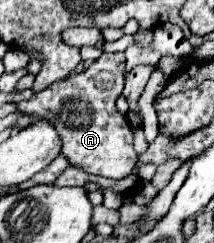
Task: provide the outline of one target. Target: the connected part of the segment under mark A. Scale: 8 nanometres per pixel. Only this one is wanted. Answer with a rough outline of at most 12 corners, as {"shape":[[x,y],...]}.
{"shape":[[124,52],[54,82],[18,110],[58,128],[62,154],[120,180],[138,160],[116,110]]}

